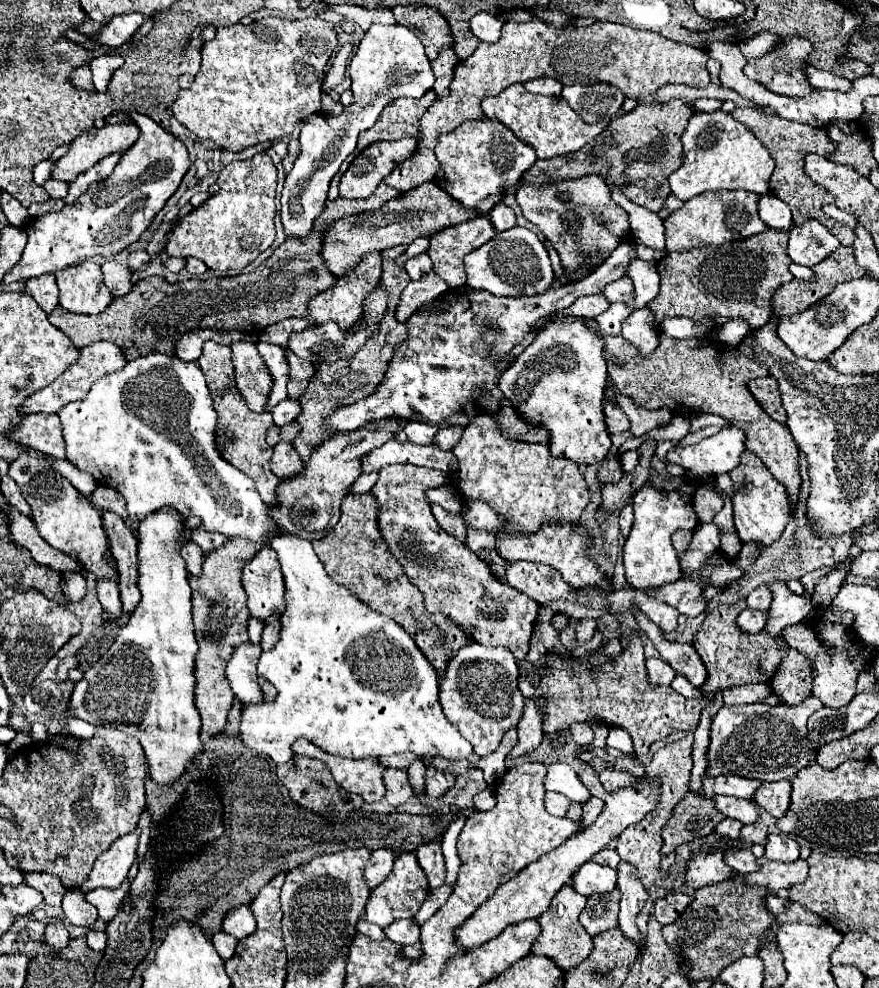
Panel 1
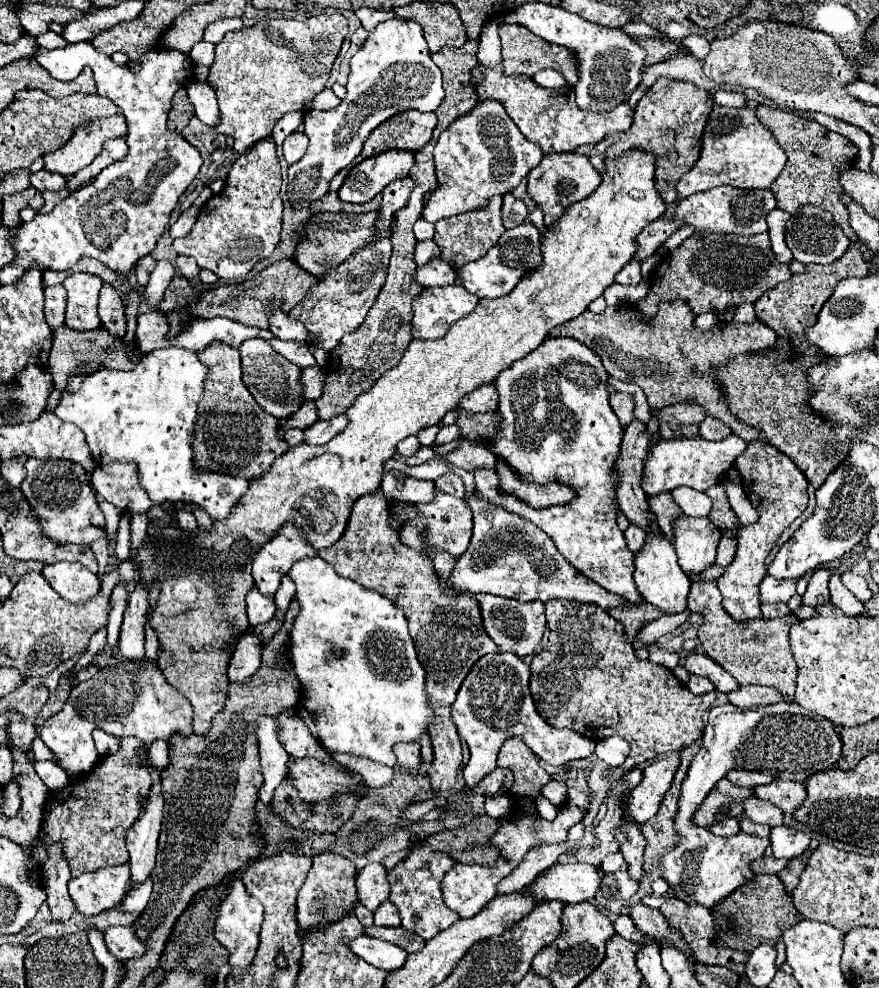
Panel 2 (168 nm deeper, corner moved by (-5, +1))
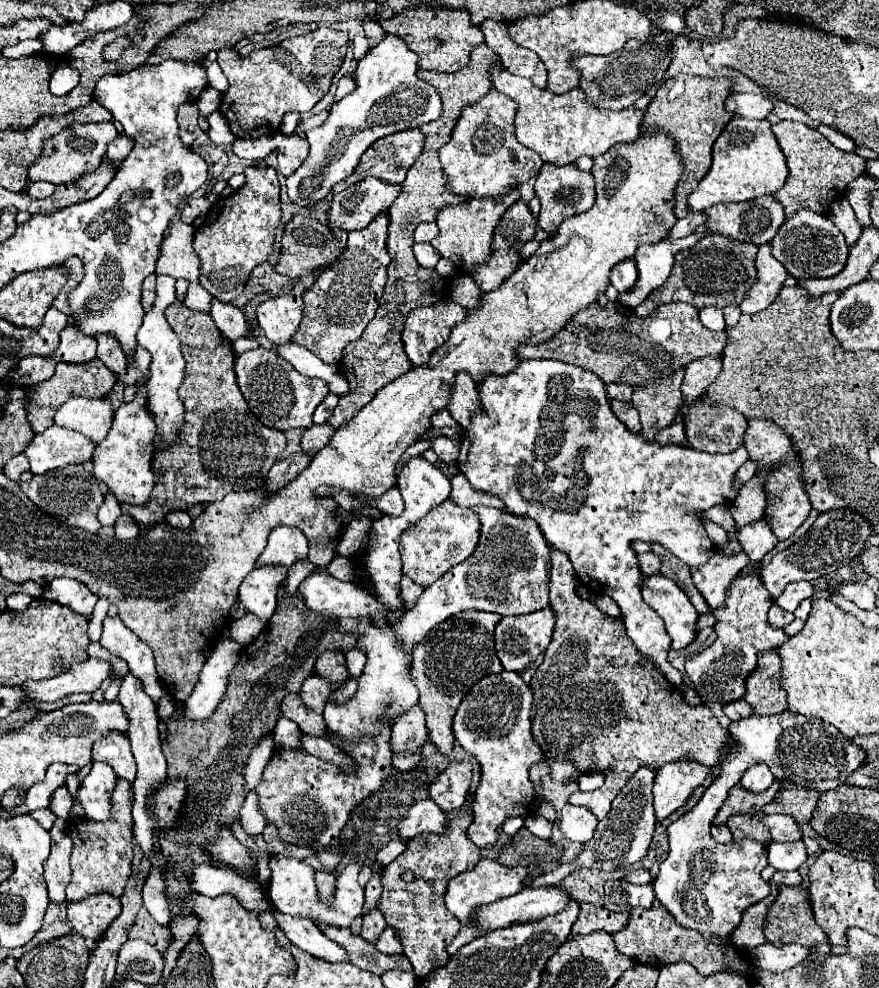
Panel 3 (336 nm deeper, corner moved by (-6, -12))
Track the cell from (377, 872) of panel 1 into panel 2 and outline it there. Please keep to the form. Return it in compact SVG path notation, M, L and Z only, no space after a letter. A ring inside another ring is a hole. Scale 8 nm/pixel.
M366 864L358 872L356 878L358 898L370 912L374 912L378 904L382 904L390 894L390 884L386 876L388 876L388 868L384 864Z

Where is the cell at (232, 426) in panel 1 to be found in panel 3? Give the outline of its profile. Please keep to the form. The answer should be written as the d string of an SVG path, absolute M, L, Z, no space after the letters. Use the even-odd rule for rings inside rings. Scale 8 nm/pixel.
M181 301L167 307L165 317L181 339L181 351L187 361L185 379L179 385L179 397L185 405L185 425L177 441L153 457L153 467L159 477L149 501L145 505L121 503L121 511L127 515L129 509L147 507L151 503L187 511L193 503L213 503L233 491L257 489L269 465L281 457L287 443L281 431L265 427L249 411L235 381L231 341L219 333L213 319L207 313L187 309Z

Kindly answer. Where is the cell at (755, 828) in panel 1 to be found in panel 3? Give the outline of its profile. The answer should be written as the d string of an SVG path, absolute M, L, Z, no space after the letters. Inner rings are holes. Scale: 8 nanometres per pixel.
M737 813L737 815L733 815L727 821L727 827L731 829L731 833L733 833L735 839L749 837L749 839L755 839L757 843L769 845L771 843L771 835L769 835L767 825L763 823L763 817L765 817L763 813L755 813L755 815Z

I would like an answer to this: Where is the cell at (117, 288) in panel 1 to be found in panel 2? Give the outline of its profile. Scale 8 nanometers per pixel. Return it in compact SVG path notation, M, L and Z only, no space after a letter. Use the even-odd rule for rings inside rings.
M106 282L100 292L100 304L98 304L98 314L102 326L106 326L110 332L116 336L126 334L126 314L124 314L124 300L120 290Z

